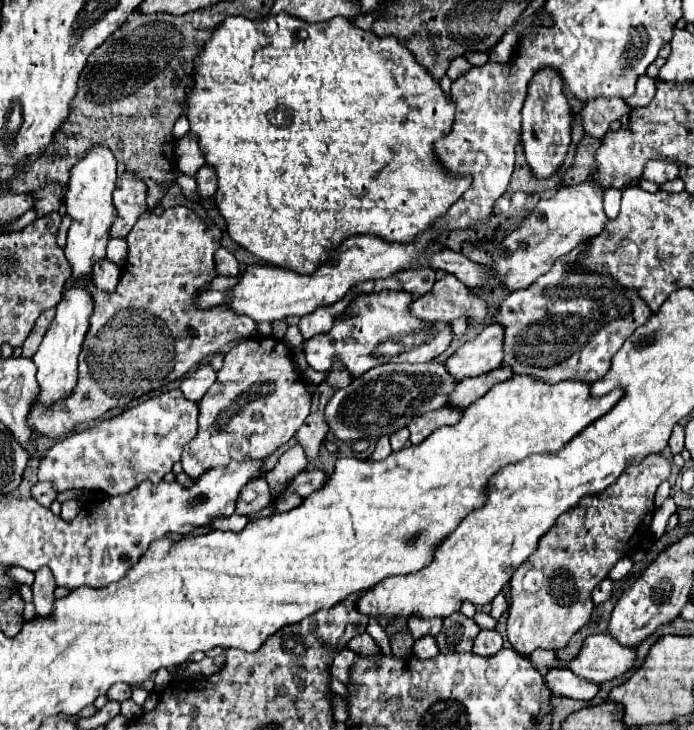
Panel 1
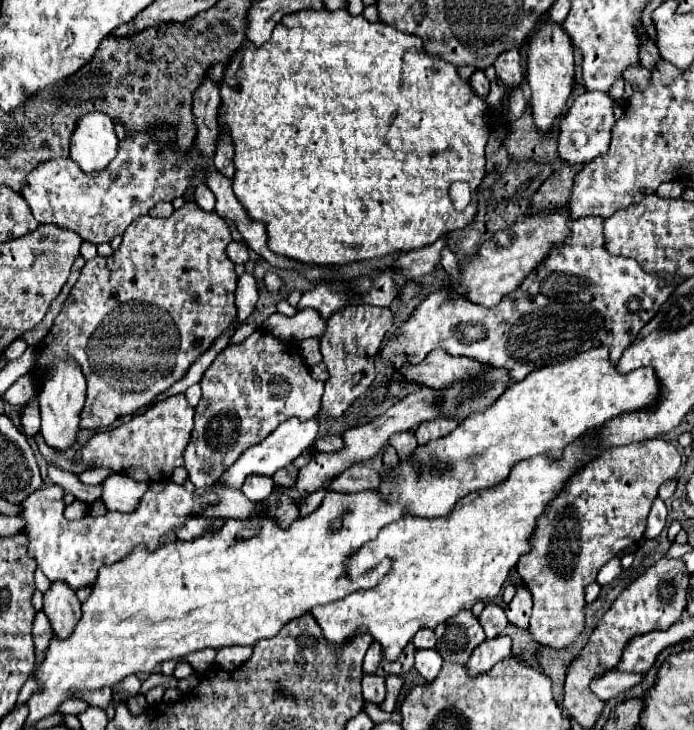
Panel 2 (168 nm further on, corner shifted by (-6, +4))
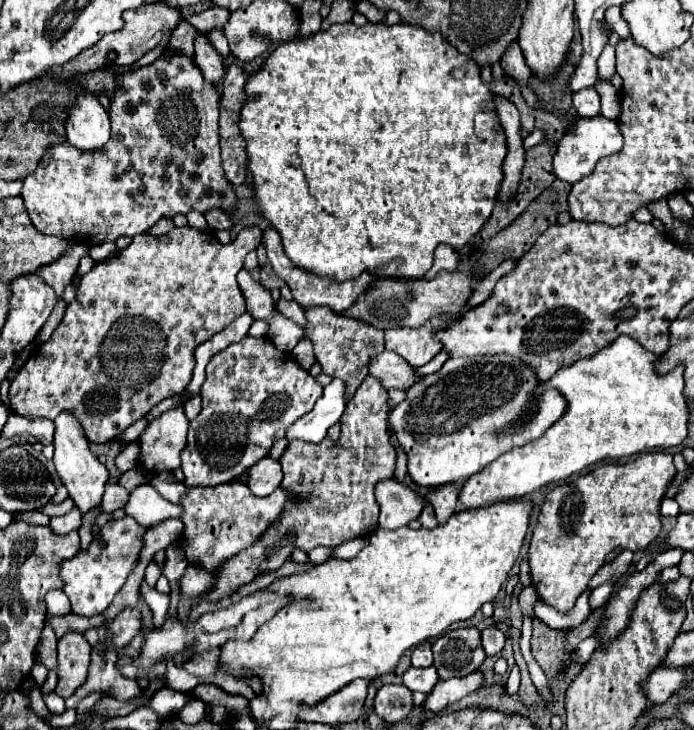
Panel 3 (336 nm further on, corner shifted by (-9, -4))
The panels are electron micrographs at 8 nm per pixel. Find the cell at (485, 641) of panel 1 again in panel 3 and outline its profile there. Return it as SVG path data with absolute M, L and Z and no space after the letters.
M475 671L475 673L469 673L467 677L453 677L453 679L445 679L445 681L439 681L435 685L435 689L431 691L431 695L425 699L425 709L427 711L433 711L433 713L439 713L441 709L445 709L447 705L467 697L469 693L477 691L481 685L483 685L483 673L481 671Z

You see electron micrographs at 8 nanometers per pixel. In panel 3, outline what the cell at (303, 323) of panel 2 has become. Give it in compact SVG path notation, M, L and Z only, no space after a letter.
M303 337L303 339L299 341L299 345L295 345L293 357L297 359L297 363L299 363L303 369L309 369L309 367L311 367L311 363L315 361L315 357L313 357L313 345L311 345L309 337Z

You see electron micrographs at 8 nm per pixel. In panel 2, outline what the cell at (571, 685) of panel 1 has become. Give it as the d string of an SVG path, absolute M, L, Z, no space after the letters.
M612 671L612 673L606 673L604 677L596 679L592 683L592 691L608 701L612 697L618 697L620 693L624 693L626 689L632 689L634 685L638 685L640 681L644 679L642 673L626 673L626 671Z

